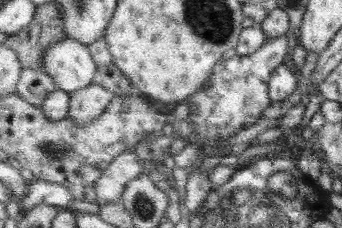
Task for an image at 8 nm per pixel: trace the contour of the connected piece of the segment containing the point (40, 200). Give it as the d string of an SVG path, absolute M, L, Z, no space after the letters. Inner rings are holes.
M32 179L27 196L20 202L25 204L28 210L44 203L57 206L60 209L67 209L67 206L70 206L74 199L72 191L63 184Z

